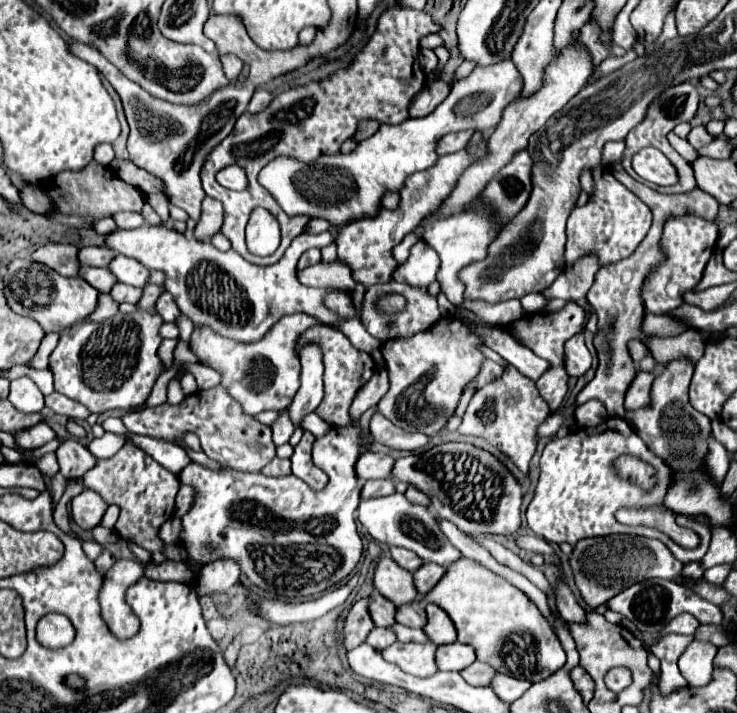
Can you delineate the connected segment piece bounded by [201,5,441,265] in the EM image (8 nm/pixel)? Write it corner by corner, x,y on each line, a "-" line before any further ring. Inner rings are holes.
393,5
385,11
379,19
377,31
363,47
363,51
355,57
353,65
347,69
339,69
335,75
319,81
307,83
305,87
297,87
293,91
285,91
273,99
273,103
255,115
239,117
235,129
229,137
225,137
207,157
203,165
203,189
209,197
219,199
225,207
225,221
221,233
231,241
233,249
243,255
247,261
255,265
271,265
277,263
291,241
303,233
307,225
307,217
289,217
279,211
279,205
257,181
257,173
275,157
275,155
295,155
297,159
311,161
315,155
321,153
335,153
339,151
341,143
355,135
357,121
361,119
377,119
379,123
401,123
409,119
409,105
415,95
423,89
425,73
419,67
419,41
429,33
439,33
441,25
433,21
431,15
415,11
415,9
401,9
-
227,165
239,165
247,171
247,189
241,193
229,191
215,181
217,171
-
255,207
265,207
281,225
281,245
277,253
269,257
259,257
247,251
245,245
245,225

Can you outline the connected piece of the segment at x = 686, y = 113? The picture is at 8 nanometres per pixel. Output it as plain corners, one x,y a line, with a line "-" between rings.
681,83
679,87
671,87
671,91
665,91
655,103
651,103
649,111
647,111
647,117
643,119
643,123
639,123
639,127
631,129
625,137
625,143
627,143
627,149
625,149
625,155
623,155
623,167
627,173
631,173
631,157
643,149
643,147
655,147
655,149
661,149
663,155
667,159
673,161
675,169
677,169
677,175
679,175
679,183
671,185
671,187
659,187
655,185
653,189
659,191
659,193
687,193
687,191
693,191
695,189
695,177
693,177
693,167
691,163
687,163
667,141
667,133
673,131
675,125
683,123
683,121
691,121
695,117
695,111
697,111
697,103
699,103
699,95
697,95
697,89
695,85
691,83

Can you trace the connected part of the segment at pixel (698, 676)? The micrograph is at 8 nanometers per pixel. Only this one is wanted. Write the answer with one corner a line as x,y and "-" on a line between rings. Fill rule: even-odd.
691,641
687,649
681,653
677,665
681,675
687,679
689,685
701,687
711,681
711,669
713,669
713,657
717,647
711,643
697,643

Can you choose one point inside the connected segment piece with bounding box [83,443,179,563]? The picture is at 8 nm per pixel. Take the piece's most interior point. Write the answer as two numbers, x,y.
145,491

